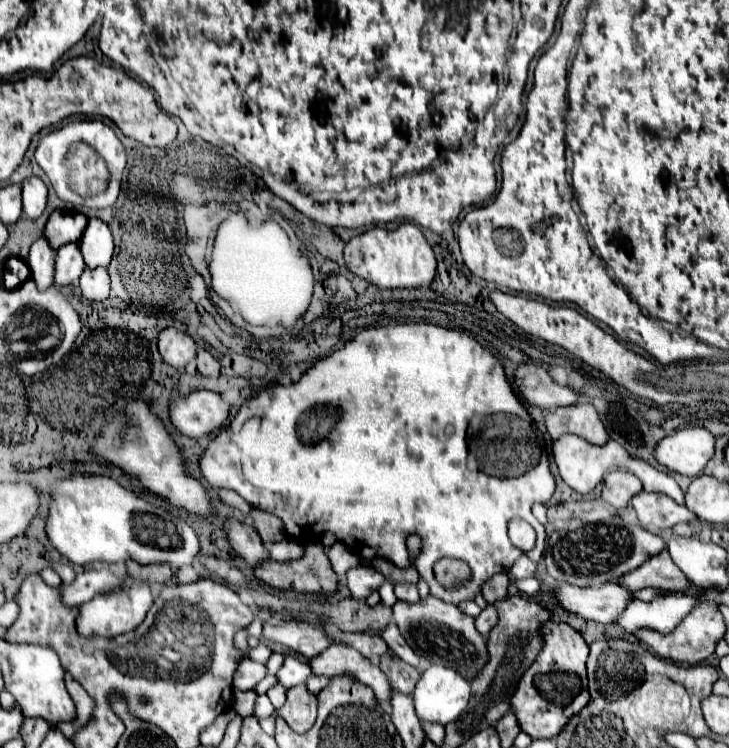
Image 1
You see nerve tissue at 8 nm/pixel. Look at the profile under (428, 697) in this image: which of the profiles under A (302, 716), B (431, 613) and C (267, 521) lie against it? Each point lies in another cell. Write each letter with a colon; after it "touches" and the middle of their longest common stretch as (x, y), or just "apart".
A: apart
B: touches (452, 669)
C: apart

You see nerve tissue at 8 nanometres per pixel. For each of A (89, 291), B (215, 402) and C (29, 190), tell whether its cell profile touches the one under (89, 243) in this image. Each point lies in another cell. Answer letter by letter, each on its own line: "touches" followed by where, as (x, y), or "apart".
A: touches (96, 266)
B: apart
C: apart

